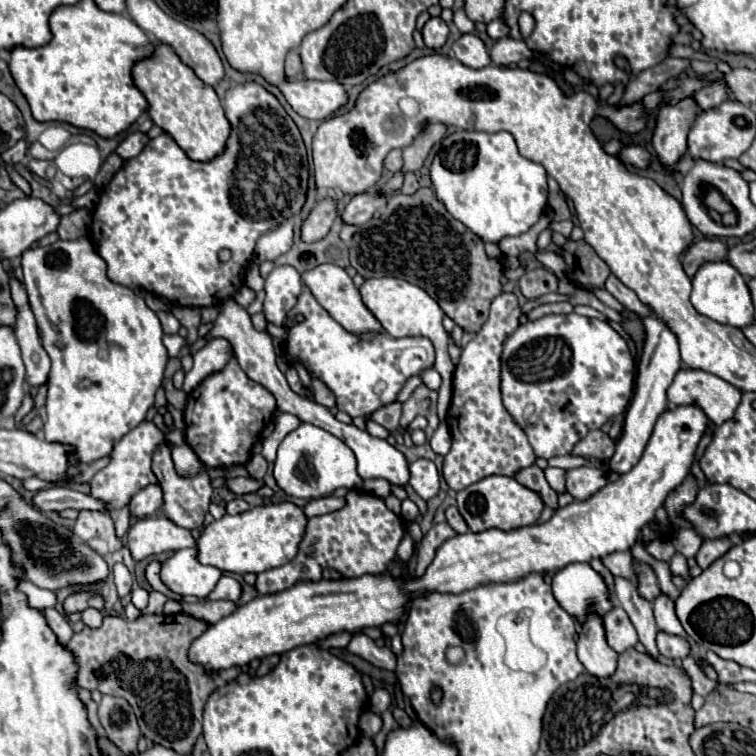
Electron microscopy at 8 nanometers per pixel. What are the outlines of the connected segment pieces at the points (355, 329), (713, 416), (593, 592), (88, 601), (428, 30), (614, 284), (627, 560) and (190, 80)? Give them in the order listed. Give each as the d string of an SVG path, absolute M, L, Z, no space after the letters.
M322 264L322 266L316 266L314 270L308 270L302 274L306 286L310 288L310 292L316 296L316 300L328 310L328 314L338 322L342 324L348 332L352 334L368 334L368 332L376 332L376 334L382 334L384 328L382 324L374 318L374 314L366 308L366 304L362 302L360 298L360 292L358 288L354 286L352 278L348 276L348 272L340 266L334 266L334 264Z
M680 370L668 388L672 406L698 406L716 426L730 420L740 406L742 392L704 370Z
M568 564L558 570L552 578L552 590L560 606L580 622L590 610L604 616L612 608L604 580L590 564Z
M80 592L80 594L72 594L72 596L68 596L66 600L64 600L64 614L66 616L70 616L70 614L74 614L74 612L84 612L84 610L88 610L88 608L98 608L100 612L104 610L104 602L100 600L100 598L96 598L94 594L90 594L90 592Z
M430 18L426 22L424 30L422 30L424 42L432 50L442 48L446 44L446 40L448 40L448 34L450 34L450 30L448 30L448 26L446 26L446 22L442 18Z
M610 276L610 278L606 280L606 290L608 290L626 310L636 312L640 318L646 318L646 316L652 316L652 314L654 314L652 308L648 308L644 302L640 302L638 296L636 296L628 286L624 286L616 276Z
M614 552L612 556L606 556L602 560L602 564L616 576L624 576L624 578L630 578L632 576L632 556L630 552Z
M158 46L152 58L140 60L132 70L134 84L148 100L148 114L156 126L174 138L190 160L208 162L220 156L230 136L230 122L212 86L204 84L192 68L180 62L170 46Z

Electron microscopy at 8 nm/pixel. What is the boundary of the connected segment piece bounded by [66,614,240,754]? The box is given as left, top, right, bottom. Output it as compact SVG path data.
M142 614L134 622L128 622L122 616L104 616L104 624L98 630L84 628L66 644L66 650L78 664L74 684L126 698L132 704L140 730L148 742L188 754L202 732L202 714L208 696L236 680L240 674L240 668L230 668L216 676L208 676L200 666L188 660L186 652L192 640L204 630L206 622L188 614Z

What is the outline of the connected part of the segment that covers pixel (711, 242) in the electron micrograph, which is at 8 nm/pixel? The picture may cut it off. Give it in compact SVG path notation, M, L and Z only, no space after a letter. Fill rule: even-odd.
M704 238L704 240L694 242L684 252L684 258L682 258L684 272L692 278L700 264L704 264L708 260L724 260L728 256L728 248L730 246L726 246L722 240L716 240L716 238Z

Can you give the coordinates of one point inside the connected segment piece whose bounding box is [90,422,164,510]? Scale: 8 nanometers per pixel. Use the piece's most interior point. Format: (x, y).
(129, 470)

